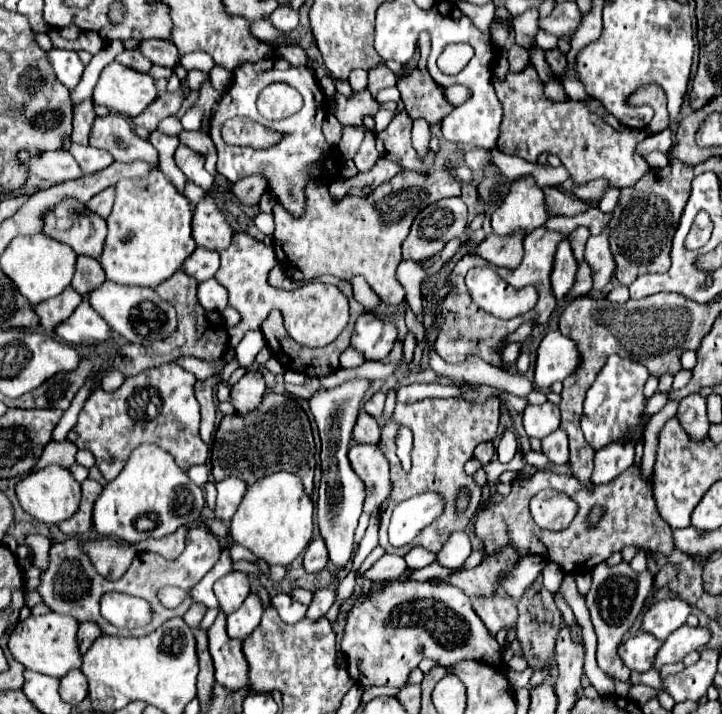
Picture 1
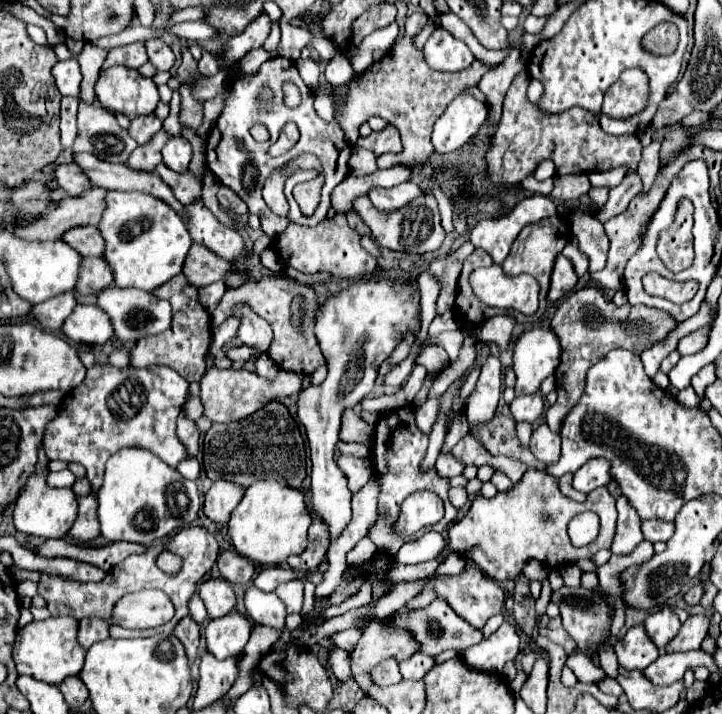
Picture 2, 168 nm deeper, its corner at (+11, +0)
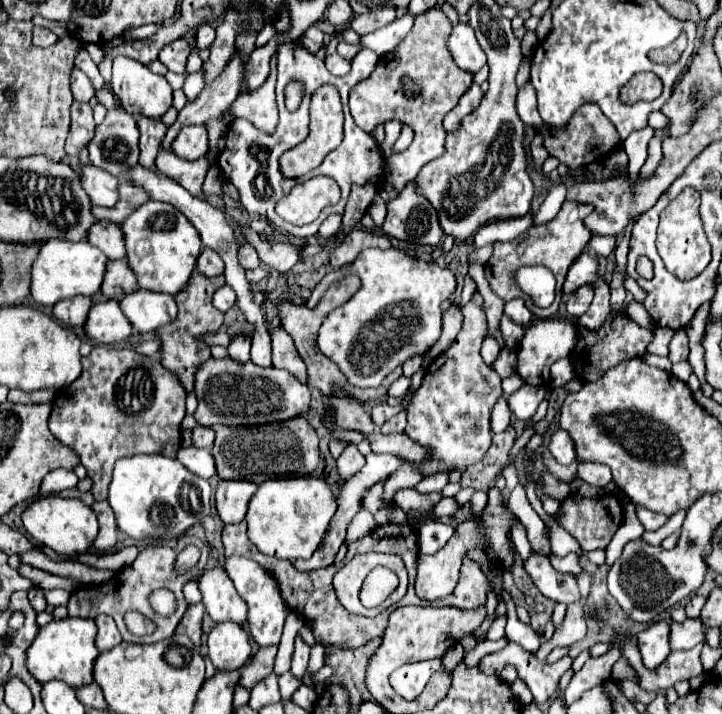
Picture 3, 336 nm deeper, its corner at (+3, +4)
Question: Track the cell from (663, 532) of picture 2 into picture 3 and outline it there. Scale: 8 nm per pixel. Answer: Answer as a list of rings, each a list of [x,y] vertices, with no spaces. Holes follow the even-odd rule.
[[[636,507],[636,515],[646,531],[656,531],[658,527],[664,525],[664,519],[668,519],[666,515],[656,513],[656,511],[648,511],[646,507]]]

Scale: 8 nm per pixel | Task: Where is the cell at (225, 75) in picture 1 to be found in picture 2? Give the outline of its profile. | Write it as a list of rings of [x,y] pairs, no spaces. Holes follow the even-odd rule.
[[[204,51],[204,53],[202,53],[202,59],[198,61],[198,71],[204,73],[204,77],[214,77],[214,75],[220,71],[216,57],[214,57],[212,53]]]

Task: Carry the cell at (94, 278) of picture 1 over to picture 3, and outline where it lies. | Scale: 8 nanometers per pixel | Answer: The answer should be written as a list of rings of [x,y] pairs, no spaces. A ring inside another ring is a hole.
[[[126,259],[120,261],[110,261],[108,263],[108,277],[104,279],[102,285],[102,293],[108,299],[116,299],[120,301],[124,295],[138,291],[138,283],[136,283],[136,275],[130,269]]]

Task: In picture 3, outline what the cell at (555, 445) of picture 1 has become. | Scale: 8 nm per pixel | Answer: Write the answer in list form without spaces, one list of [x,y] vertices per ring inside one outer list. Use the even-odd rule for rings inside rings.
[[[558,429],[552,439],[550,439],[550,445],[548,445],[550,453],[556,457],[558,463],[562,465],[570,465],[576,461],[576,449],[574,449],[574,441],[570,439],[570,435],[562,429]]]

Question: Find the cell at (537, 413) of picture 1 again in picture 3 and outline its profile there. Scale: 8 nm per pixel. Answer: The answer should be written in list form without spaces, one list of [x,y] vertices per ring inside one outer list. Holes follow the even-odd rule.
[[[522,385],[518,391],[514,391],[510,397],[508,397],[508,407],[510,411],[522,419],[522,421],[528,421],[532,419],[532,415],[536,413],[540,401],[544,399],[546,395],[546,389],[544,387],[532,387],[532,385]]]

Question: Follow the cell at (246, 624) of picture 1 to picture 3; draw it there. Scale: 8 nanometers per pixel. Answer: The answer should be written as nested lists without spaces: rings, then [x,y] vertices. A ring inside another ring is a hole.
[[[220,623],[208,635],[208,657],[216,671],[234,671],[242,669],[250,659],[252,645],[250,637],[240,625]]]

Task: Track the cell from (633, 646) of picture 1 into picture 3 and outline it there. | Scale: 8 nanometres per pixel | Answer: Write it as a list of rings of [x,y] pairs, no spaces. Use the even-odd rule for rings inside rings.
[[[658,621],[648,625],[638,637],[638,647],[648,669],[658,667],[670,655],[670,623]]]

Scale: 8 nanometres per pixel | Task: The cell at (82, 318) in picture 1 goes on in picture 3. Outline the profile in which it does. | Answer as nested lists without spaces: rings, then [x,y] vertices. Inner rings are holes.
[[[100,301],[92,305],[84,331],[92,341],[110,345],[128,339],[132,333],[132,323],[126,319],[116,301]]]

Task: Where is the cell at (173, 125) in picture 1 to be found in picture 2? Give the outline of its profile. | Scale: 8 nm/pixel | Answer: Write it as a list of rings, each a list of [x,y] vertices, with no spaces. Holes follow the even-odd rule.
[[[190,81],[180,87],[180,95],[182,95],[182,101],[180,101],[180,117],[178,117],[178,121],[180,121],[180,125],[196,130],[196,127],[200,125],[200,121],[202,121],[202,105],[192,99]]]

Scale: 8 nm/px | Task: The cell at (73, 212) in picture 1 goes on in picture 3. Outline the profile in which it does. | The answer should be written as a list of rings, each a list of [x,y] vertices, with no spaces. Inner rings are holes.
[[[96,221],[96,225],[92,225],[92,229],[88,231],[88,241],[92,245],[96,245],[98,249],[102,249],[104,255],[110,261],[116,261],[116,259],[124,259],[126,257],[124,233],[112,221]]]

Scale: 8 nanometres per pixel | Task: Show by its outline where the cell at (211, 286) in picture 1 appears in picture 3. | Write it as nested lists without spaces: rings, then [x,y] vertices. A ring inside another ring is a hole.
[[[228,285],[220,287],[220,289],[214,293],[214,305],[216,305],[216,309],[220,309],[222,313],[226,313],[228,309],[232,309],[234,303],[236,303],[236,293],[234,293]]]

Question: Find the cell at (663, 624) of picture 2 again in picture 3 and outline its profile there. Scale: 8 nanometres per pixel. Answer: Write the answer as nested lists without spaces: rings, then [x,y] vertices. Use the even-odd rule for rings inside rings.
[[[686,619],[684,623],[670,623],[670,645],[672,649],[692,649],[706,641],[704,623],[700,619]]]

